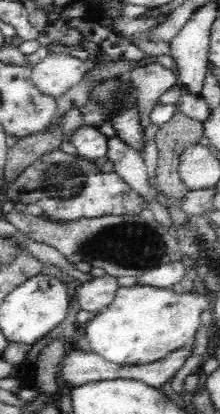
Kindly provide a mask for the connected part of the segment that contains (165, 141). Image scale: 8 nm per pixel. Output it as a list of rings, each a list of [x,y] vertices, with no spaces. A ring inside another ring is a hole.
[[[176,112],[154,137],[158,147],[157,187],[168,198],[168,202],[178,207],[181,207],[189,192],[178,175],[183,151],[188,146],[200,144],[198,141],[202,136],[202,123],[195,122],[182,112]]]

